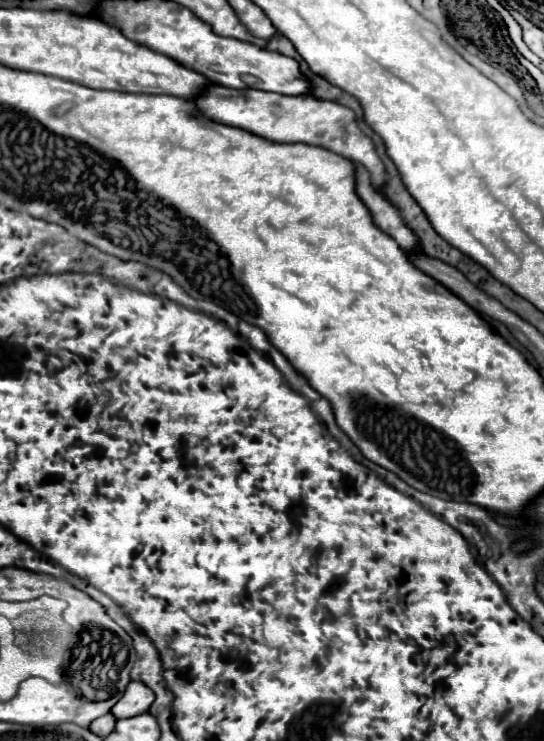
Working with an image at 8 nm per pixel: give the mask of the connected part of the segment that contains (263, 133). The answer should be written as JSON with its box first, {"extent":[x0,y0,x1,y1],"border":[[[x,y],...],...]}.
{"extent":[194,85,386,191],"border":[[[212,85],[194,103],[212,121],[246,129],[250,133],[256,133],[258,137],[264,137],[264,139],[276,141],[276,143],[316,145],[316,147],[328,149],[336,155],[342,155],[350,161],[356,161],[368,169],[372,185],[376,185],[378,191],[384,189],[384,179],[386,179],[384,163],[380,161],[372,139],[368,139],[358,129],[356,119],[354,119],[354,111],[344,107],[344,105],[338,105],[334,101],[324,101],[324,99],[318,99],[312,95],[286,97],[286,95],[268,93],[268,91],[254,91],[254,89],[242,89],[242,91],[228,89],[224,85]]]}

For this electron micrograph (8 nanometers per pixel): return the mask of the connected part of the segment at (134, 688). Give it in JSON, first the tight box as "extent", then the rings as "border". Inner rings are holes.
{"extent":[112,681,154,719],"border":[[[130,681],[124,695],[122,695],[122,699],[112,707],[112,715],[116,719],[126,719],[126,717],[146,713],[148,707],[152,705],[152,701],[154,701],[152,689],[148,689],[140,681]]]}

